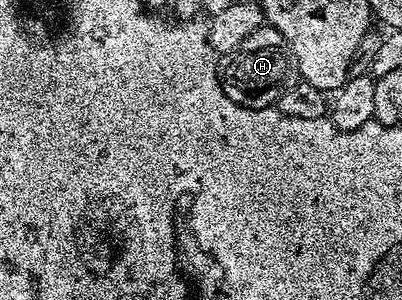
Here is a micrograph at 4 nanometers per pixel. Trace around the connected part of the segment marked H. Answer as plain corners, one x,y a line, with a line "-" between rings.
264,26
253,30
241,46
237,46
222,61
219,79
225,94
246,108
269,108
278,101
280,94
296,79
295,55
289,42
277,29

